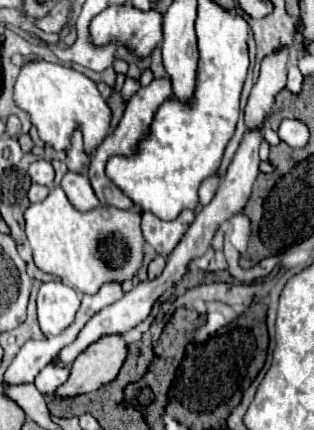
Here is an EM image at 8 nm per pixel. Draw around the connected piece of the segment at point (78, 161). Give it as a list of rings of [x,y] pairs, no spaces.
[[[79,130],[73,132],[71,136],[71,146],[67,150],[67,158],[65,158],[65,164],[71,172],[83,172],[87,174],[87,168],[89,168],[89,162],[91,162],[91,154],[85,152],[85,146],[83,146],[83,134]]]

